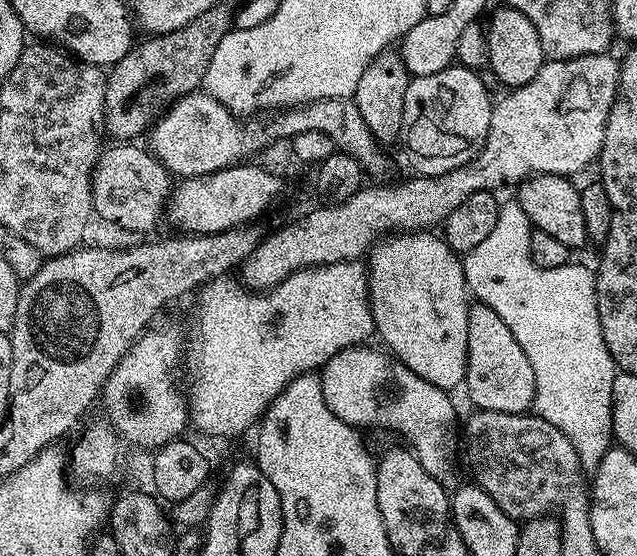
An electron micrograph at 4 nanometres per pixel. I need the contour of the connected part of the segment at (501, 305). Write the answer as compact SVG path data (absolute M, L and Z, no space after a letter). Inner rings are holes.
M516 202L501 204L499 218L495 222L495 230L487 234L487 239L479 242L471 253L471 275L467 284L471 289L474 301L487 305L503 322L507 322L507 330L515 334L515 342L523 346L527 359L531 362L531 370L535 370L535 398L532 411L541 416L555 430L563 430L567 434L567 442L575 446L575 454L579 454L579 462L586 473L597 471L603 454L614 443L612 420L612 384L619 373L607 350L607 342L603 338L603 330L599 322L597 309L597 282L592 267L584 268L581 264L570 262L558 268L540 268L535 266L531 258L531 234L534 226L523 214L523 206Z

